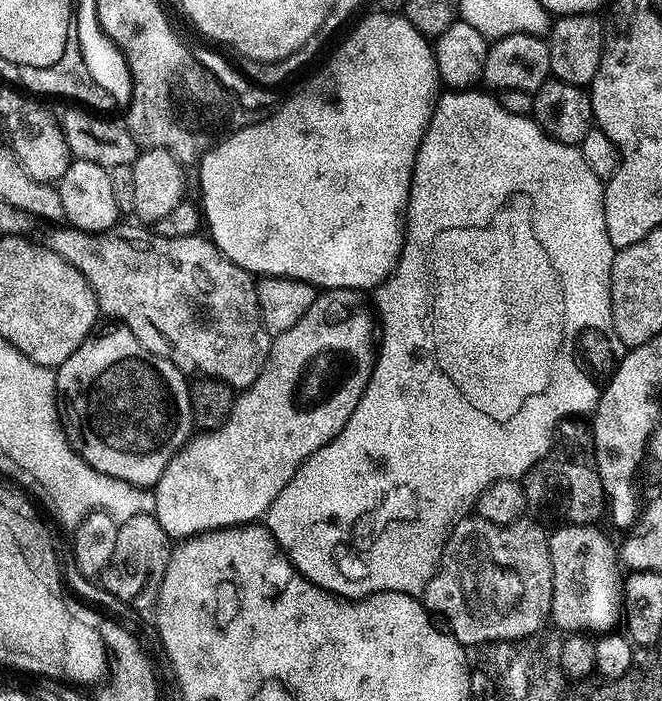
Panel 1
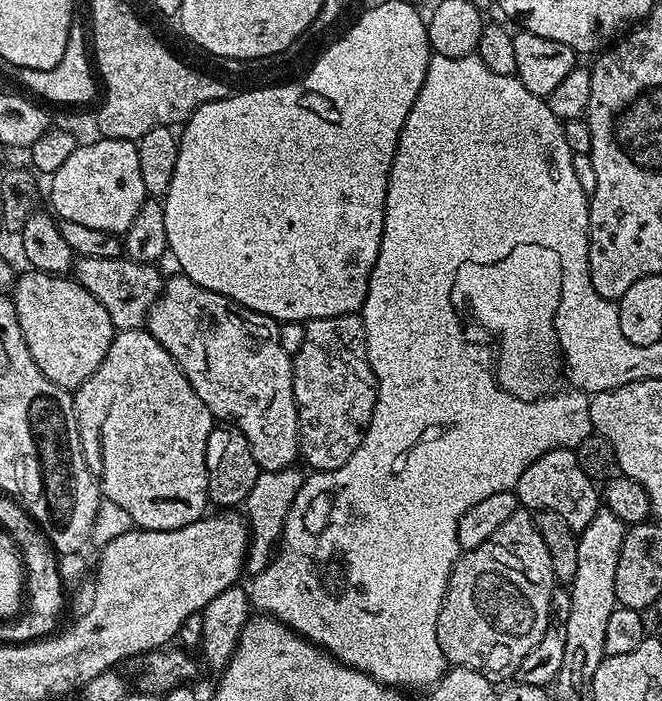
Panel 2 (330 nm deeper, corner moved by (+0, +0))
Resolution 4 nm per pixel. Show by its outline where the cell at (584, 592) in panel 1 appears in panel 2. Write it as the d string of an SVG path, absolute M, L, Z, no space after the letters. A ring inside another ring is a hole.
M555 448L542 458L530 462L526 470L522 470L522 478L518 478L514 489L517 501L525 509L540 512L553 512L572 531L578 534L586 526L590 526L590 518L602 507L602 496L597 485L578 466L575 451L570 448Z

